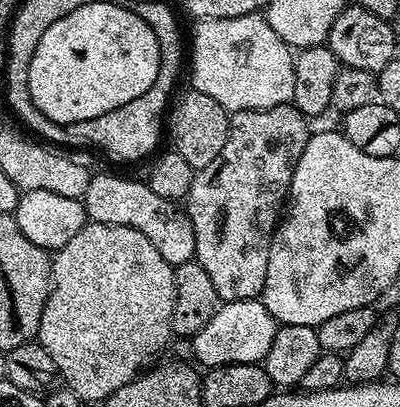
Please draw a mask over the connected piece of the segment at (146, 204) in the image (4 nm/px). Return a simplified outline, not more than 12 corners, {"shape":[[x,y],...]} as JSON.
{"shape":[[96,173],[88,221],[134,227],[162,259],[193,260],[192,224],[143,180]]}

